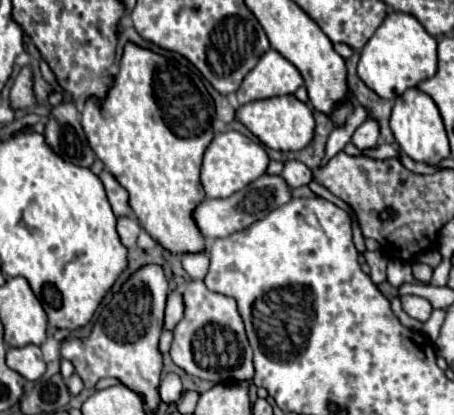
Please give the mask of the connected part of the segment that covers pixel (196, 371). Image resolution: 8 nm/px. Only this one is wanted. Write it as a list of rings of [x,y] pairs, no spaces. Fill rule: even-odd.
[[[189,281],[181,287],[185,317],[175,327],[171,359],[189,375],[211,383],[239,383],[253,379],[253,351],[245,337],[243,321],[235,299],[213,293],[203,281]]]

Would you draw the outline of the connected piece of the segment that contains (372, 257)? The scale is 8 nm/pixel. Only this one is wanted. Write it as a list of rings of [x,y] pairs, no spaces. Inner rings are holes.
[[[365,251],[365,259],[367,259],[367,265],[371,267],[371,281],[375,285],[383,283],[385,281],[385,267],[387,267],[387,257],[381,253],[381,251]]]

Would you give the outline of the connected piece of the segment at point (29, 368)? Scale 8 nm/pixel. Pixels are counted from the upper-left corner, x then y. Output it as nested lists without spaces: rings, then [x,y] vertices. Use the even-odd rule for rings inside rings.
[[[37,345],[7,349],[7,365],[13,371],[21,373],[27,381],[35,381],[45,373],[45,363],[41,357],[41,349]]]

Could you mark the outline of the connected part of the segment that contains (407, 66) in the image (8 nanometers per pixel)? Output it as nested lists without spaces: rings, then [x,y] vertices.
[[[391,11],[375,35],[361,49],[357,73],[363,83],[383,99],[395,99],[405,89],[415,87],[437,71],[437,39],[429,35],[423,25],[407,13]]]

